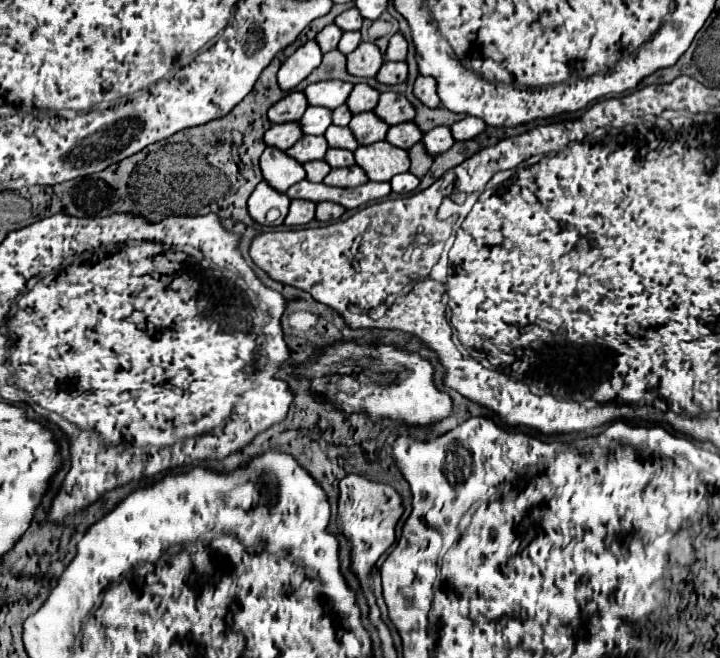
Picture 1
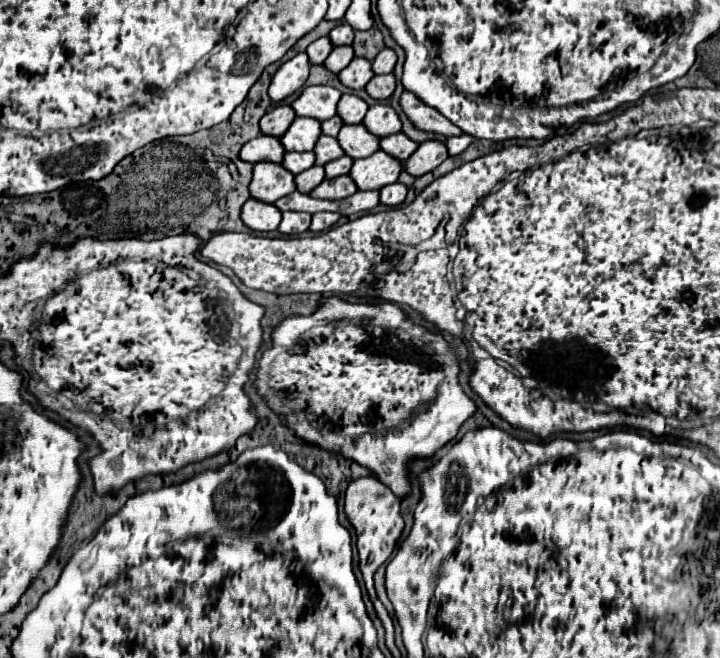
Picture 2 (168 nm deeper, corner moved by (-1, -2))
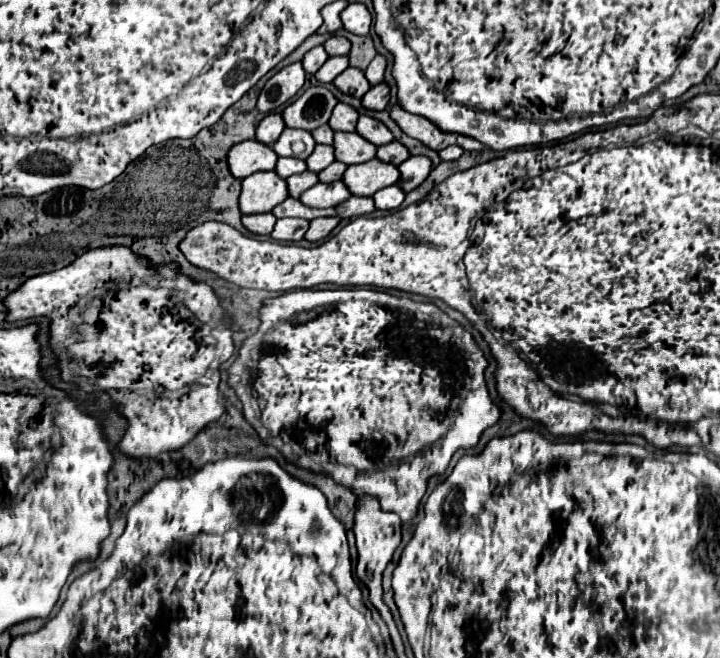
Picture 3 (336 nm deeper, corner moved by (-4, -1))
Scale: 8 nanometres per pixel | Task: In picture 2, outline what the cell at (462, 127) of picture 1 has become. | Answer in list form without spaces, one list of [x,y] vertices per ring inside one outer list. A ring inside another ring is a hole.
[[[462,134],[462,136],[456,136],[456,138],[448,138],[446,140],[446,148],[448,148],[448,154],[450,156],[458,156],[460,152],[464,152],[468,148],[468,144],[472,142],[474,138],[468,136],[468,134]]]

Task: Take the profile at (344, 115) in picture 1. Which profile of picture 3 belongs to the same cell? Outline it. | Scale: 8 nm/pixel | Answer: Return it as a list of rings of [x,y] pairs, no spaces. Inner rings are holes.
[[[321,125],[319,129],[313,131],[313,139],[315,139],[317,143],[327,143],[327,145],[331,145],[331,143],[333,143],[333,129],[331,129],[329,125]]]

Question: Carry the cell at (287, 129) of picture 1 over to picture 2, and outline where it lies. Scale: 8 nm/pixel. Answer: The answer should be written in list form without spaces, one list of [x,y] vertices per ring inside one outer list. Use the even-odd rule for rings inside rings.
[[[258,136],[246,142],[240,150],[240,160],[256,164],[256,162],[276,162],[280,164],[284,156],[284,148],[280,146],[278,138],[272,136]]]

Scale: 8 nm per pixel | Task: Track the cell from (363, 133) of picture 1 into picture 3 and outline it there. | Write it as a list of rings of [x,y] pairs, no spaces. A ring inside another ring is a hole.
[[[335,133],[335,159],[343,161],[345,165],[355,165],[355,163],[365,163],[375,157],[377,147],[371,145],[367,139],[363,139],[359,133]]]

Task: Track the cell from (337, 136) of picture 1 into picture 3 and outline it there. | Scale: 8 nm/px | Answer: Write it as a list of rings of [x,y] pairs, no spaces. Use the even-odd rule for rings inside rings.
[[[317,145],[315,151],[311,153],[311,157],[307,157],[307,169],[309,171],[321,171],[327,165],[331,165],[335,161],[335,151],[333,145]]]

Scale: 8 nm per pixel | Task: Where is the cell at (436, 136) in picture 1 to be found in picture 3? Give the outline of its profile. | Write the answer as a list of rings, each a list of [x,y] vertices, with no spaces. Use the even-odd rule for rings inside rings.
[[[413,155],[399,165],[399,171],[401,171],[401,189],[405,193],[409,193],[411,189],[419,187],[425,181],[425,177],[429,175],[431,159],[423,157],[423,155]]]

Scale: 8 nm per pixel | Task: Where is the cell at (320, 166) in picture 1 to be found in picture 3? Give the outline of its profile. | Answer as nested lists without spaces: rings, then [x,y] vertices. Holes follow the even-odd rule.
[[[303,171],[303,173],[299,173],[299,175],[287,177],[289,195],[295,197],[295,199],[299,199],[303,191],[311,189],[311,187],[317,185],[317,183],[319,183],[319,177],[317,177],[317,173],[311,173],[311,171]]]

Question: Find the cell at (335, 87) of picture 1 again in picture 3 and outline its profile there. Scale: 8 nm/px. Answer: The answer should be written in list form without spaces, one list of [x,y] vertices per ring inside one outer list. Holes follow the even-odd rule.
[[[325,85],[309,87],[301,97],[297,97],[285,107],[283,119],[287,127],[313,131],[315,127],[325,125],[329,121],[335,105],[337,99]]]

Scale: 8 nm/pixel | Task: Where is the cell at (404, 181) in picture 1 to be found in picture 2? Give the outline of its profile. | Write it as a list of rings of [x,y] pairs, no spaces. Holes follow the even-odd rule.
[[[396,182],[396,184],[388,184],[380,190],[380,204],[384,206],[400,206],[406,198],[406,186]]]

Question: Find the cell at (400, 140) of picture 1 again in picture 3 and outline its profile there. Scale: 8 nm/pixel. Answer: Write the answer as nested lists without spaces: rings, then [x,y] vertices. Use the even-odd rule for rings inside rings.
[[[391,141],[391,143],[387,143],[387,145],[383,145],[383,147],[377,149],[377,159],[393,163],[393,165],[401,165],[407,157],[409,157],[409,151],[399,141]]]

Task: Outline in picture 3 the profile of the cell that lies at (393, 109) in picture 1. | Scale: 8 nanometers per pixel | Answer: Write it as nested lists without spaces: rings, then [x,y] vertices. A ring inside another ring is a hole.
[[[361,115],[361,117],[359,117],[357,131],[359,131],[367,141],[371,141],[371,143],[377,145],[377,147],[393,141],[391,131],[389,131],[381,121],[377,121],[375,117],[369,117],[369,115]]]

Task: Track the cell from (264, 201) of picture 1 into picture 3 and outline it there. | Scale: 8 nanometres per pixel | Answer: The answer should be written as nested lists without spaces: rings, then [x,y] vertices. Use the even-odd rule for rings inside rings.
[[[255,213],[255,215],[243,215],[243,225],[257,235],[269,235],[273,231],[277,217],[273,213]]]

